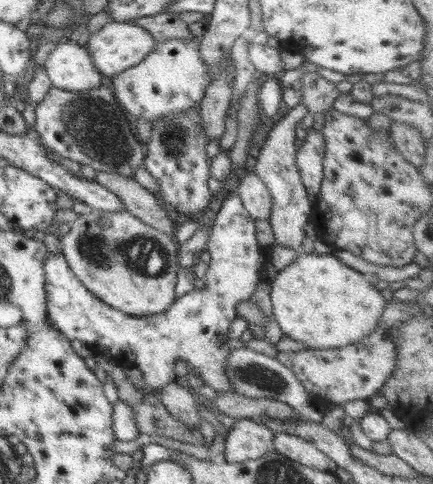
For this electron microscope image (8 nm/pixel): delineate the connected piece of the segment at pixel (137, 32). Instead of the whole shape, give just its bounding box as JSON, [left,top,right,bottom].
[84,21,156,81]

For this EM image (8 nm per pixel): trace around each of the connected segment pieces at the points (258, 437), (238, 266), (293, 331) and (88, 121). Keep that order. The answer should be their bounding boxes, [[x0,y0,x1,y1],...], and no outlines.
[[221,418,275,463],[43,193,266,392],[271,252,386,349],[34,82,145,177]]

